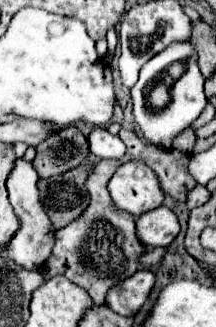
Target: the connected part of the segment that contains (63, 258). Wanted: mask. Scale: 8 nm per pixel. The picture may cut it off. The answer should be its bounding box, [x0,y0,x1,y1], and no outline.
[44,161,148,305]

